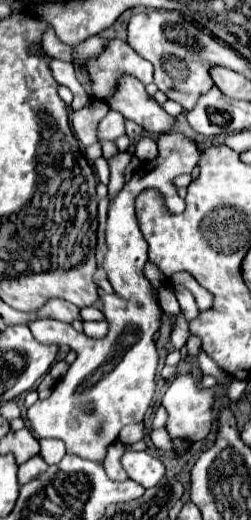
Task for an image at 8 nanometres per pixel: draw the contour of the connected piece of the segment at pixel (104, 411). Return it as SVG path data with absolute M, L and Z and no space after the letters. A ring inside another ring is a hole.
M171 132L159 136L159 156L153 162L137 168L135 176L123 186L117 198L109 204L107 218L107 254L103 268L107 280L111 282L117 298L127 302L125 314L105 314L109 320L109 334L103 340L73 340L71 350L77 352L77 360L69 366L69 374L59 380L49 398L37 400L27 410L27 420L37 438L59 438L65 442L69 454L77 454L87 460L103 460L107 446L111 446L121 428L133 422L143 422L147 408L151 406L155 392L155 370L157 370L157 350L153 334L161 326L161 308L151 296L151 284L143 276L143 266L147 262L147 242L135 220L135 198L143 188L159 188L167 194L167 206L173 214L185 210L185 200L177 194L173 180L185 172L191 172L199 162L199 150L195 142L181 132ZM93 402L95 414L83 414L81 406Z

